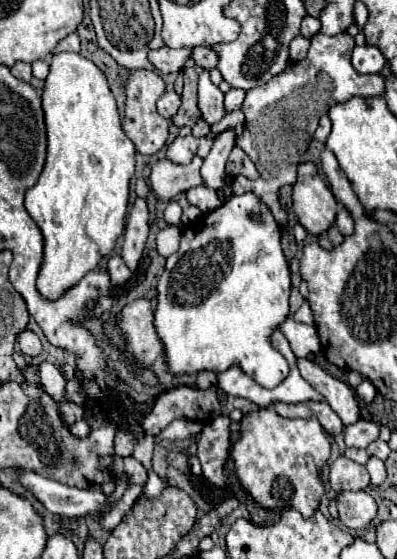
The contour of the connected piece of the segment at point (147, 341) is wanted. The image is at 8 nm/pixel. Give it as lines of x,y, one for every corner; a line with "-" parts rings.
135,299
121,311
121,331
127,339
127,349
141,367
151,367
163,351
163,341
153,325
155,307
149,299

